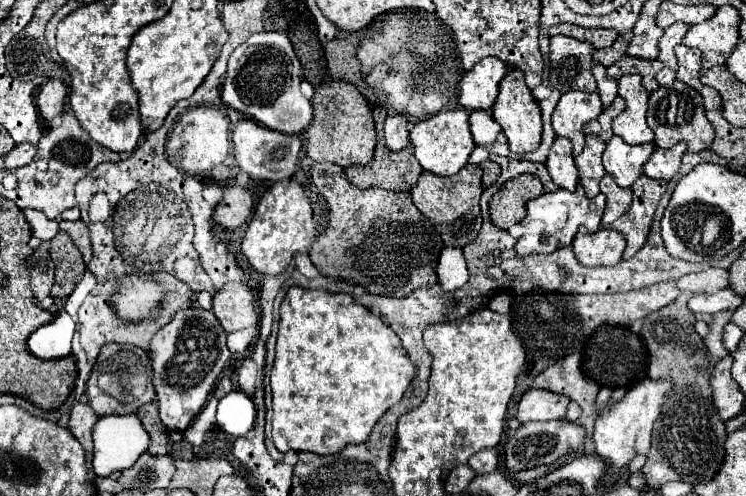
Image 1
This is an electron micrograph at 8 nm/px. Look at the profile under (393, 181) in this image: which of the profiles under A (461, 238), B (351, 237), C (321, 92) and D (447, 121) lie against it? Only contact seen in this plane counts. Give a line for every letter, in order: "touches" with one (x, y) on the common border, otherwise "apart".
A: touches (416, 181)
B: touches (372, 186)
C: touches (369, 161)
D: touches (415, 157)

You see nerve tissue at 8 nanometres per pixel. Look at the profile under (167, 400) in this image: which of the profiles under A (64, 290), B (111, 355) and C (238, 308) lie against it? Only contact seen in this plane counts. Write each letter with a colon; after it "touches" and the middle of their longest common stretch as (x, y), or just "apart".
A: apart
B: touches (151, 376)
C: touches (218, 321)

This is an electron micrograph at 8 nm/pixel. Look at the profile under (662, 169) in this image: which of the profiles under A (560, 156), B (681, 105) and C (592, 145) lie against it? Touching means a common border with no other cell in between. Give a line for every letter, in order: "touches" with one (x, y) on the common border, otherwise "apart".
A: apart
B: touches (673, 145)
C: apart

